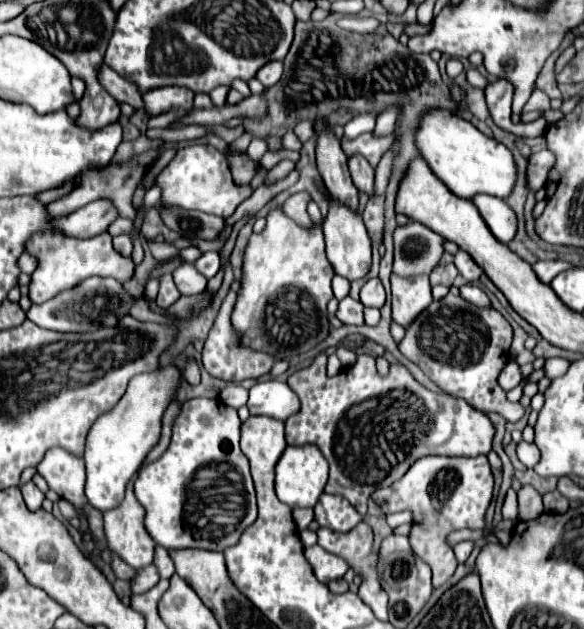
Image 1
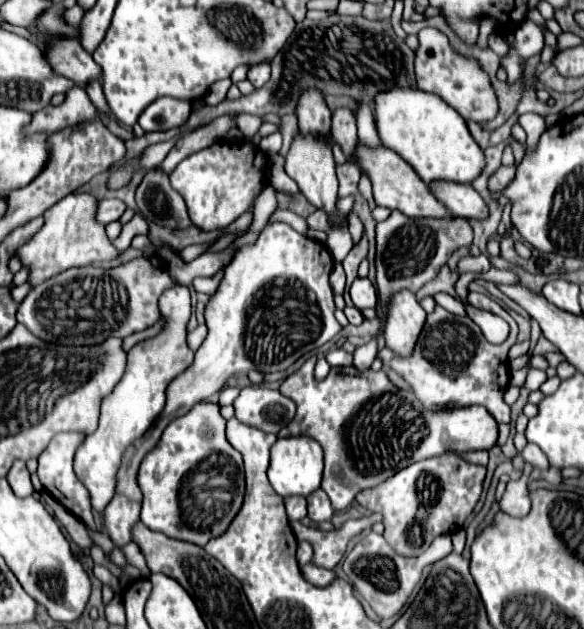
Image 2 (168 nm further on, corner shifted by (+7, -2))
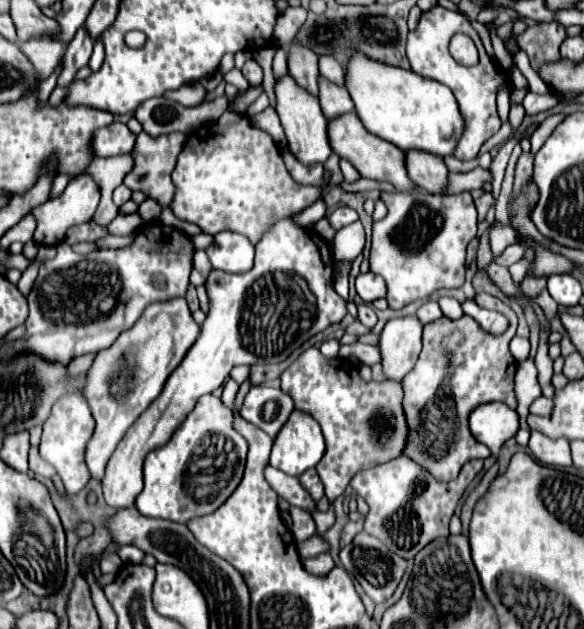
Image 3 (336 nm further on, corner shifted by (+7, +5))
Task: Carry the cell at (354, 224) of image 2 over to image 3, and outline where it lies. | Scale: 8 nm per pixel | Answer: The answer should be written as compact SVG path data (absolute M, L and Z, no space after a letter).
M360 220L338 230L338 234L332 240L332 254L336 260L354 260L362 252L362 248L364 248L364 228Z

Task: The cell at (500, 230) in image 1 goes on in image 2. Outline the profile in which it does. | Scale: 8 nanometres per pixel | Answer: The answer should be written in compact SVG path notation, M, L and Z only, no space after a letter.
M428 185L438 201L454 215L466 219L484 219L488 215L486 203L472 189L472 185Z

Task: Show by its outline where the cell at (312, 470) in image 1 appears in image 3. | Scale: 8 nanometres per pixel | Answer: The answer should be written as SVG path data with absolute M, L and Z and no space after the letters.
M294 410L274 440L270 466L298 478L308 468L314 468L322 456L324 436L318 422L308 418L308 414Z

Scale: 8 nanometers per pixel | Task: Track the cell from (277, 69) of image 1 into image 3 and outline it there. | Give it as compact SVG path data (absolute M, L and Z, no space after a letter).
M256 60L246 62L246 66L242 68L242 74L246 76L246 80L248 80L252 86L262 84L262 68L260 68L260 64L258 64Z

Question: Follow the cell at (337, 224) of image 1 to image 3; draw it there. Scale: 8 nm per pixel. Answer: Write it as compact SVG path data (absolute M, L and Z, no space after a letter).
M282 76L276 82L276 112L280 116L280 122L284 126L286 138L288 138L288 148L292 154L304 164L304 166L314 166L314 164L324 164L328 156L332 154L330 140L328 140L328 122L320 110L318 98L310 98L306 90L302 90L290 76Z

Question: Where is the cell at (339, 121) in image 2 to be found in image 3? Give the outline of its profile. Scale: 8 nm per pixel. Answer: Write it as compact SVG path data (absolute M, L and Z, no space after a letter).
M320 78L320 106L328 120L334 120L342 114L354 112L354 102L346 88L340 88L326 78Z

